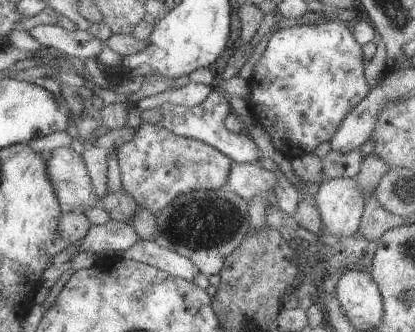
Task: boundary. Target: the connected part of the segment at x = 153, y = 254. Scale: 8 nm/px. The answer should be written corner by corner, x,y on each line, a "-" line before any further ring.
140,240
130,249
123,251
121,255
127,260
134,260
157,267
171,276
189,282
192,282
194,277
201,273
190,259
180,255
177,251
162,247
156,241

